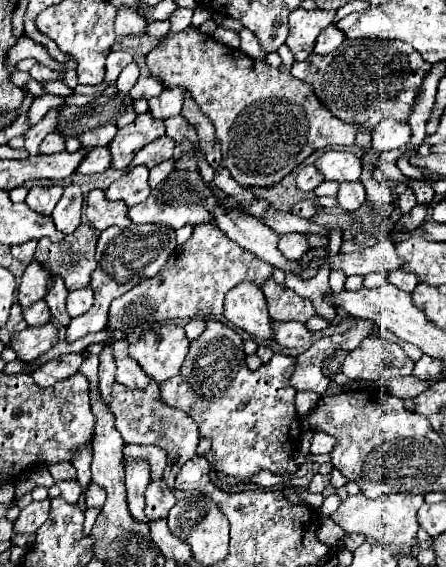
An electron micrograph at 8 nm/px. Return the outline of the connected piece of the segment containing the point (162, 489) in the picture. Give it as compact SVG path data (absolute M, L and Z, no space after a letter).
M162 479L150 481L148 489L146 489L146 517L148 521L158 521L158 519L166 519L168 511L174 507L176 499L174 493L168 489L168 485Z

